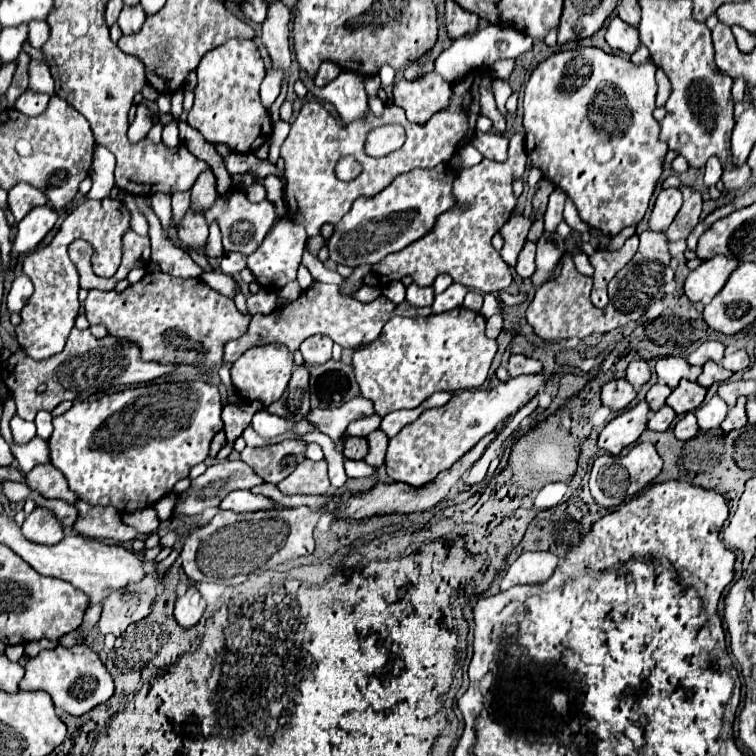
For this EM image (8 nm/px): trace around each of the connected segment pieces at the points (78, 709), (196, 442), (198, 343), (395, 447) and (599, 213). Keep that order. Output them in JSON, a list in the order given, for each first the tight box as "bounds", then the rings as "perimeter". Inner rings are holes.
[{"bounds":[20,645,114,715],"perimeter":[[[58,645],[56,649],[44,649],[36,657],[28,657],[24,663],[24,677],[20,681],[22,691],[46,691],[52,697],[56,709],[70,713],[70,715],[84,715],[96,705],[108,701],[114,693],[112,675],[106,671],[104,663],[100,661],[98,653],[94,653],[88,645],[74,645],[64,647]]]},{"bounds":[48,379,222,513],"perimeter":[[[202,379],[160,383],[124,389],[98,401],[74,403],[70,411],[54,417],[54,433],[48,439],[50,463],[62,471],[70,489],[92,505],[114,505],[120,513],[152,507],[172,487],[188,477],[190,469],[208,457],[212,437],[222,431],[222,399],[218,387]]]},{"bounds":[86,271,248,367],"perimeter":[[[150,271],[146,273],[136,285],[130,285],[124,291],[100,291],[92,289],[88,291],[86,299],[86,315],[90,323],[102,323],[106,325],[110,335],[126,337],[140,345],[142,359],[144,361],[156,361],[156,363],[184,363],[194,367],[208,367],[222,363],[222,349],[224,341],[238,339],[244,335],[244,329],[248,329],[248,317],[242,315],[234,301],[228,297],[222,297],[220,293],[212,291],[202,279],[174,279],[168,277],[162,271]]]},{"bounds":[386,375,544,487],"perimeter":[[[522,375],[508,383],[500,383],[490,391],[460,391],[444,407],[424,409],[420,417],[406,425],[388,443],[386,451],[386,473],[396,483],[406,483],[410,487],[424,487],[440,471],[450,469],[466,451],[470,451],[484,435],[496,429],[498,423],[512,417],[522,409],[540,389],[544,387],[544,375]]]},{"bounds":[524,47,666,237],"perimeter":[[[596,47],[554,53],[530,75],[524,89],[524,133],[526,153],[534,167],[542,171],[576,205],[580,219],[592,231],[614,237],[628,225],[638,225],[648,209],[650,197],[664,169],[666,143],[658,139],[658,121],[652,117],[656,99],[656,65],[652,61],[634,65],[628,59],[608,55]]]}]

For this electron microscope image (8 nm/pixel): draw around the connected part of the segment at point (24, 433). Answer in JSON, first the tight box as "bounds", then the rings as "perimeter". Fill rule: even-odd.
{"bounds":[10,415,36,445],"perimeter":[[[14,415],[14,417],[12,417],[10,427],[12,427],[14,441],[16,441],[16,443],[20,443],[20,445],[24,445],[24,443],[28,443],[32,437],[36,437],[36,425],[34,425],[34,423],[30,423],[30,421],[20,419],[18,415]]]}

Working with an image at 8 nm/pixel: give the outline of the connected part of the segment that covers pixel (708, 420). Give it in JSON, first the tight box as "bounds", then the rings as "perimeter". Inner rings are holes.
{"bounds":[696,395,728,431],"perimeter":[[[714,395],[706,405],[700,405],[696,409],[696,419],[698,419],[698,427],[702,431],[708,431],[708,429],[714,429],[720,425],[720,421],[724,421],[728,413],[728,405],[718,397]]]}

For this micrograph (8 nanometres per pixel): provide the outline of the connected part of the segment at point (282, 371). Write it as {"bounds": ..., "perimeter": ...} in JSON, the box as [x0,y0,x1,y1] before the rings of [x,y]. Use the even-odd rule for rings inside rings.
{"bounds":[230,345,294,407],"perimeter":[[[260,345],[260,347],[252,347],[248,349],[230,369],[232,373],[232,383],[238,389],[238,393],[244,399],[256,399],[262,401],[264,407],[268,407],[270,403],[274,403],[276,399],[282,397],[290,375],[294,369],[294,361],[292,361],[292,353],[288,349],[284,349],[284,345]]]}

